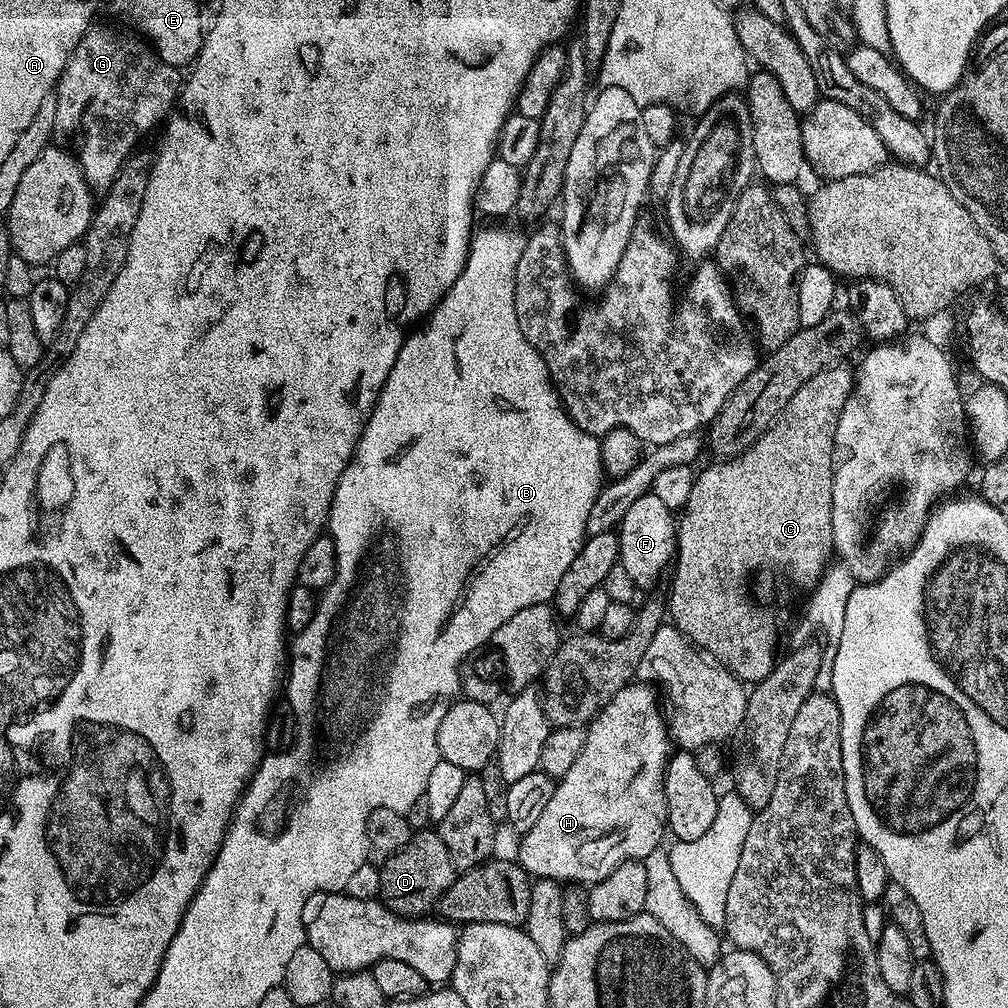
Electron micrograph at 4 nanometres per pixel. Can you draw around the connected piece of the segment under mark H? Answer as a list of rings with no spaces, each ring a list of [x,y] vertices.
[[[644,682],[624,685],[606,706],[592,717],[584,734],[584,745],[570,770],[553,787],[546,810],[533,828],[523,833],[518,844],[518,864],[529,877],[564,880],[601,880],[623,860],[641,862],[661,847],[660,831],[666,828],[664,815],[664,769],[670,759],[670,737],[665,717],[660,717],[655,687]]]

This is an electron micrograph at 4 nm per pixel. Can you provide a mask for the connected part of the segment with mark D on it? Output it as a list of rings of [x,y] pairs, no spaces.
[[[413,831],[412,836],[399,850],[379,865],[380,890],[378,899],[384,907],[405,918],[424,918],[433,911],[441,892],[454,879],[452,860],[440,841],[439,831]]]

